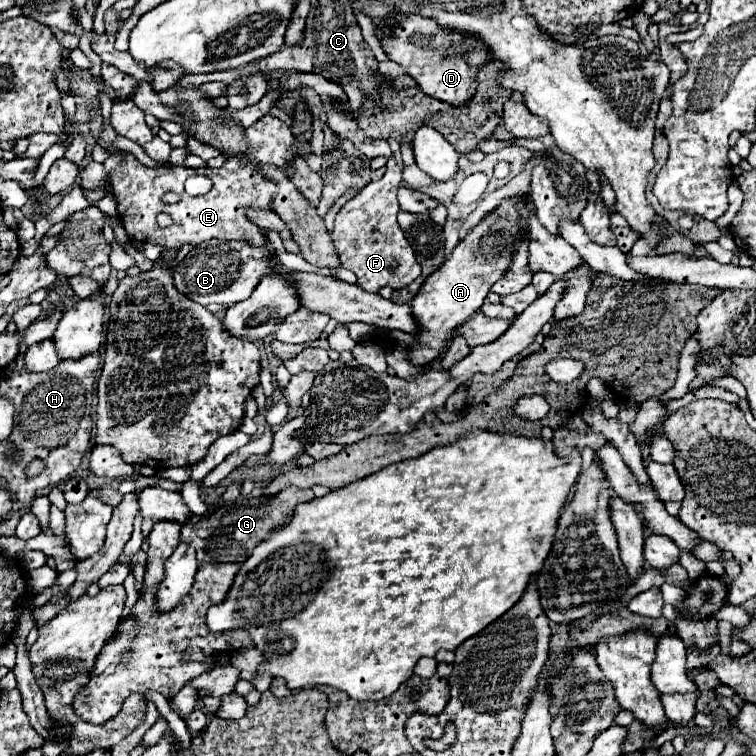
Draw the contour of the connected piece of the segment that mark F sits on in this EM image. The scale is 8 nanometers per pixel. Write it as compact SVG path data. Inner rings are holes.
M394 155L386 165L386 175L378 181L370 181L352 201L348 201L334 219L332 243L342 267L350 269L358 277L358 285L364 291L376 293L380 287L406 287L420 276L420 265L410 243L398 227L396 213L400 211L396 189L402 181L402 169Z

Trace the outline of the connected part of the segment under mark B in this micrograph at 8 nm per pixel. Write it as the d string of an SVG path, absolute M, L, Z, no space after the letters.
M248 239L204 241L198 247L192 247L192 251L184 257L184 261L174 269L174 283L184 295L188 295L188 299L200 305L220 303L230 307L252 295L262 277L266 277L272 271L276 257L278 251L270 243L264 247L254 247Z

